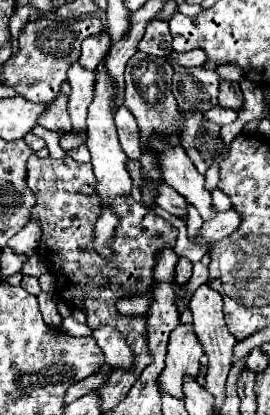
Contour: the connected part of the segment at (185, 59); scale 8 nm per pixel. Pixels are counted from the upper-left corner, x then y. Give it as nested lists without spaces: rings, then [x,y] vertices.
[[[192,50],[188,54],[170,54],[170,58],[176,56],[176,62],[182,66],[204,66],[206,64],[206,54],[202,50]]]

